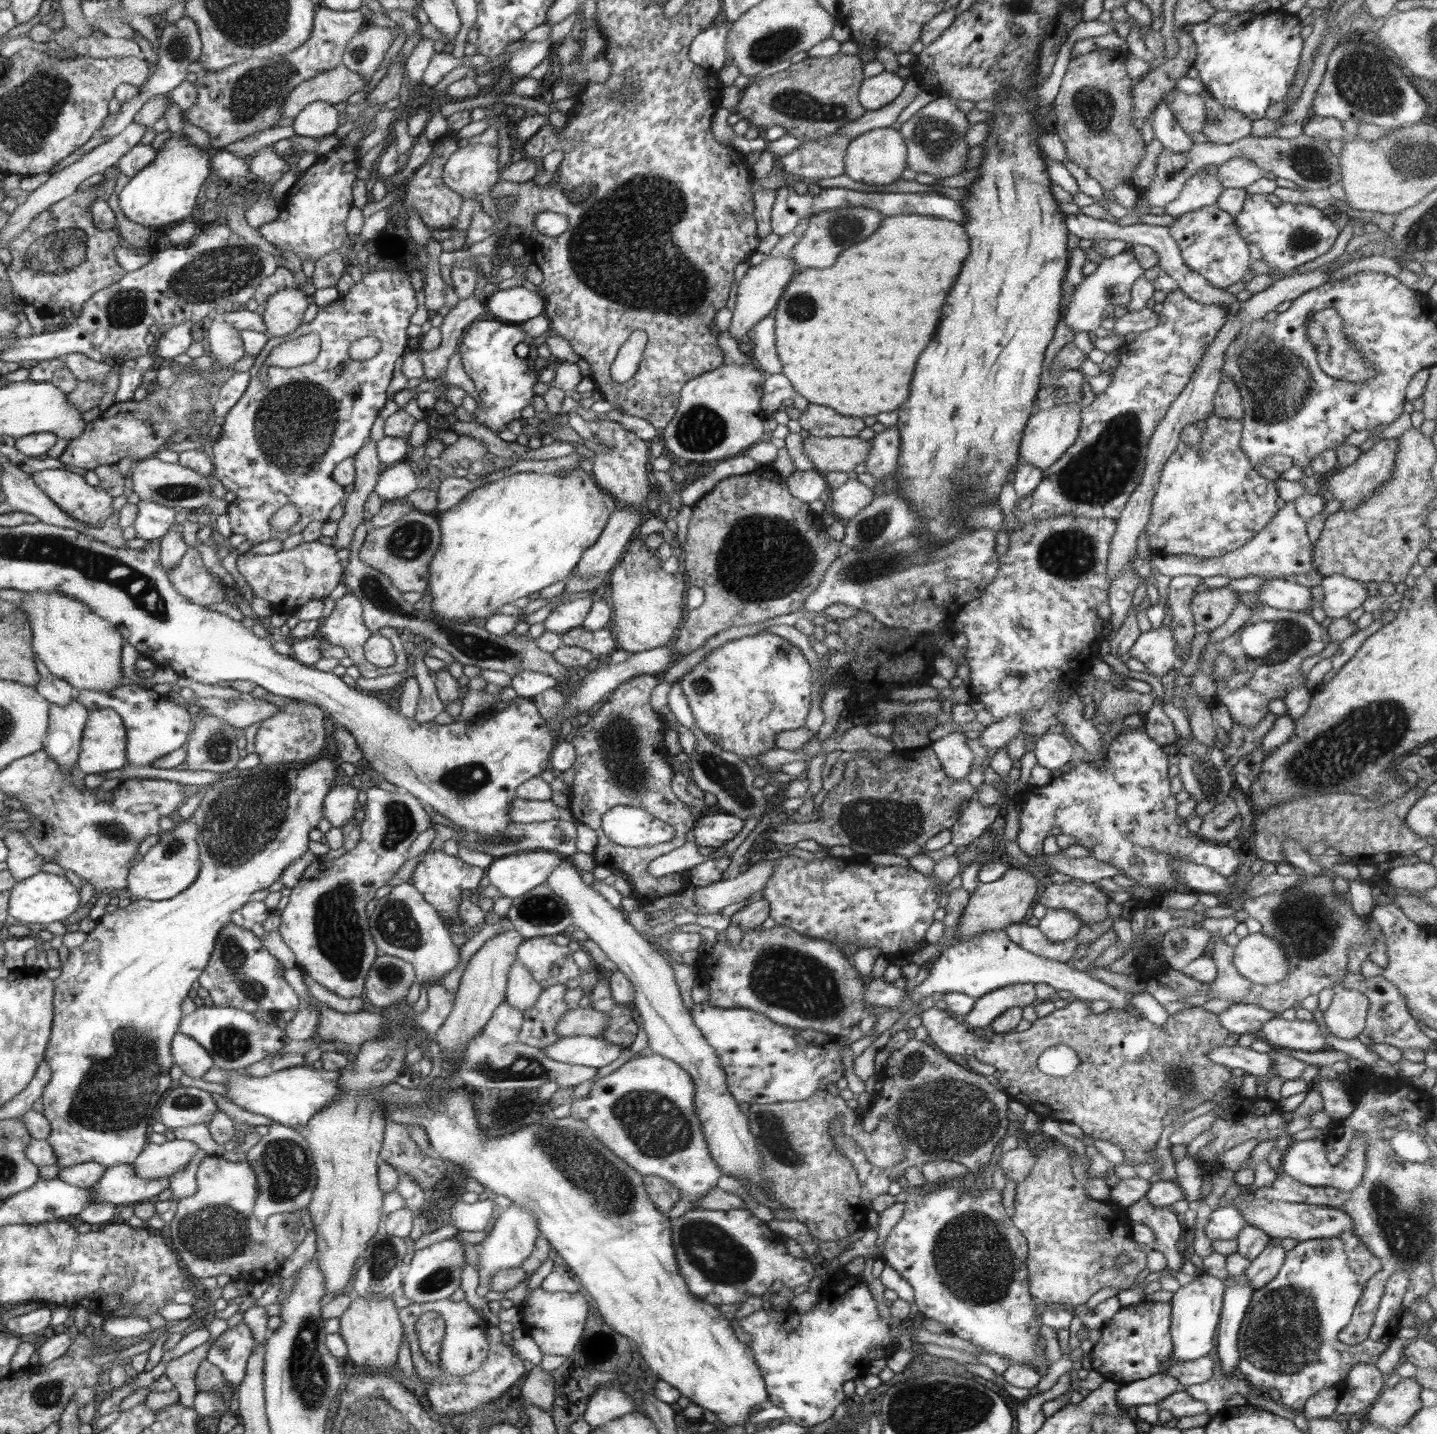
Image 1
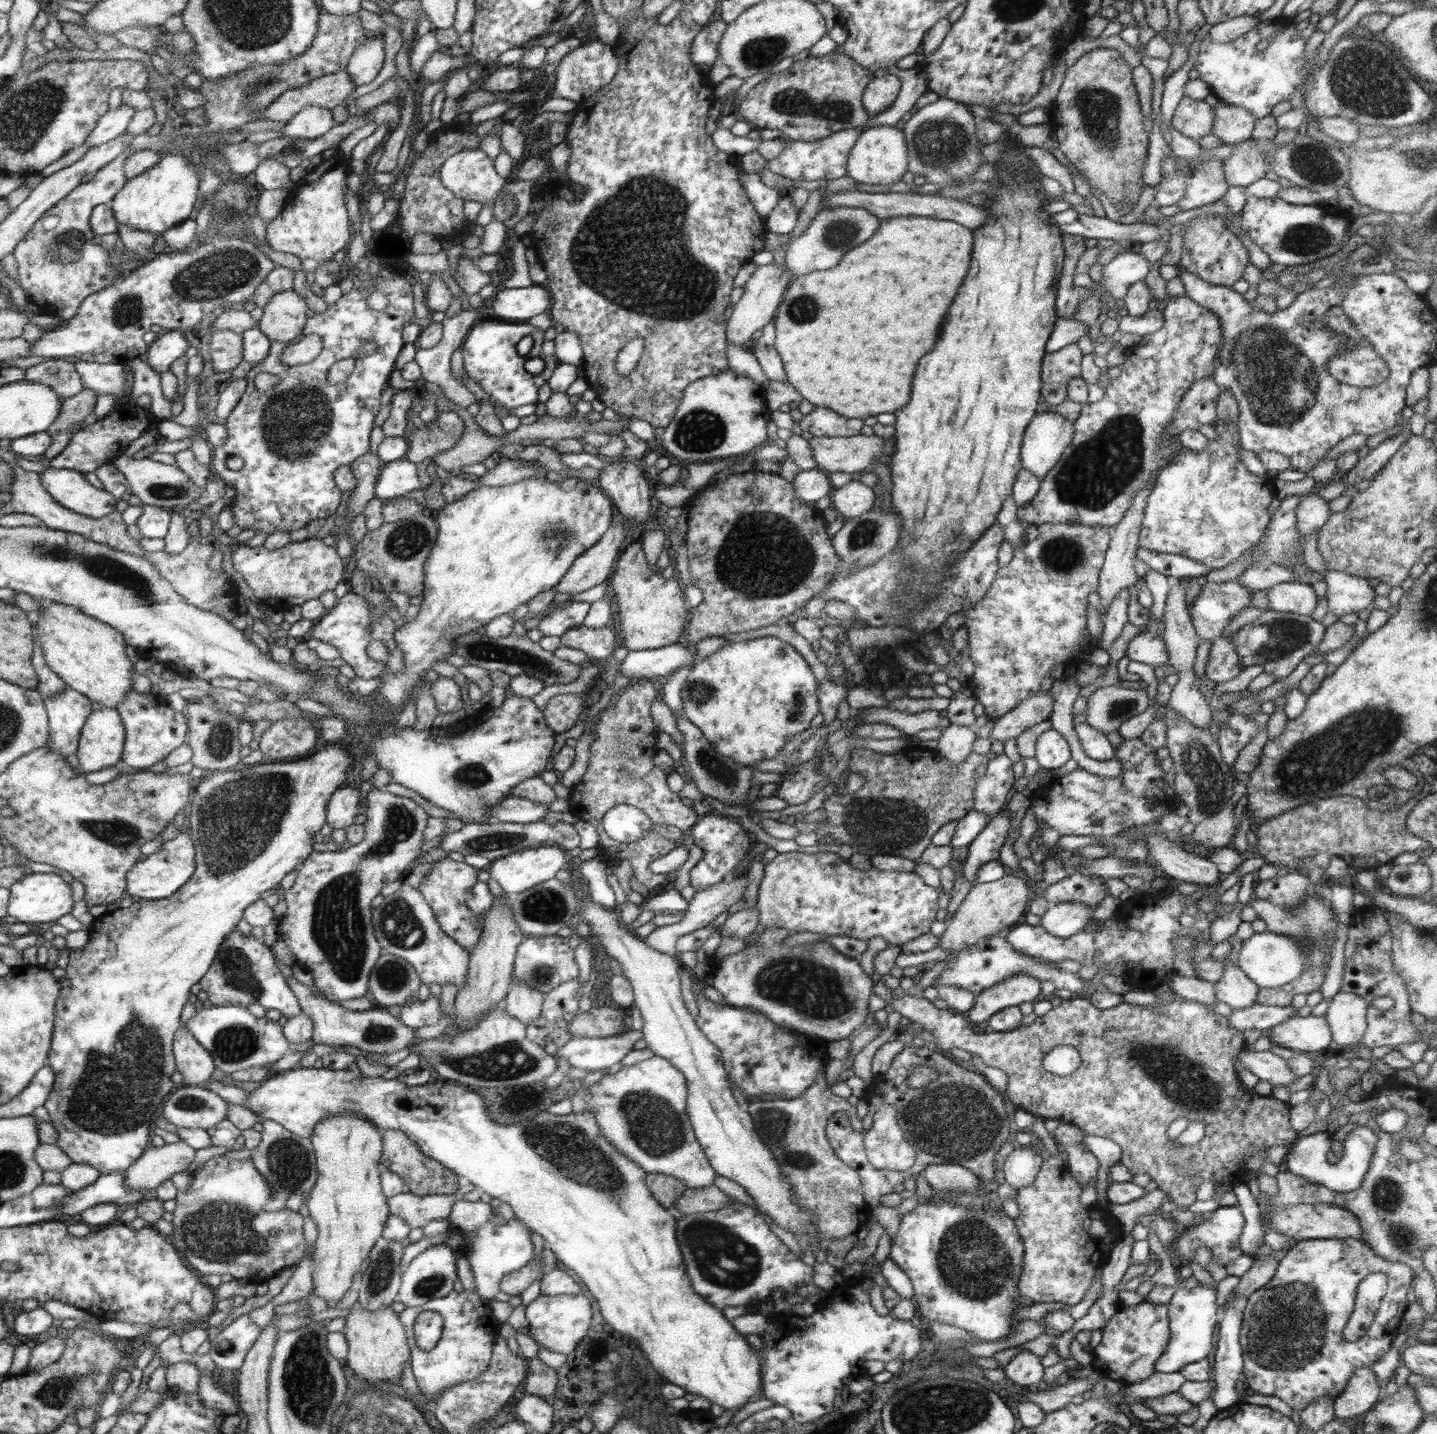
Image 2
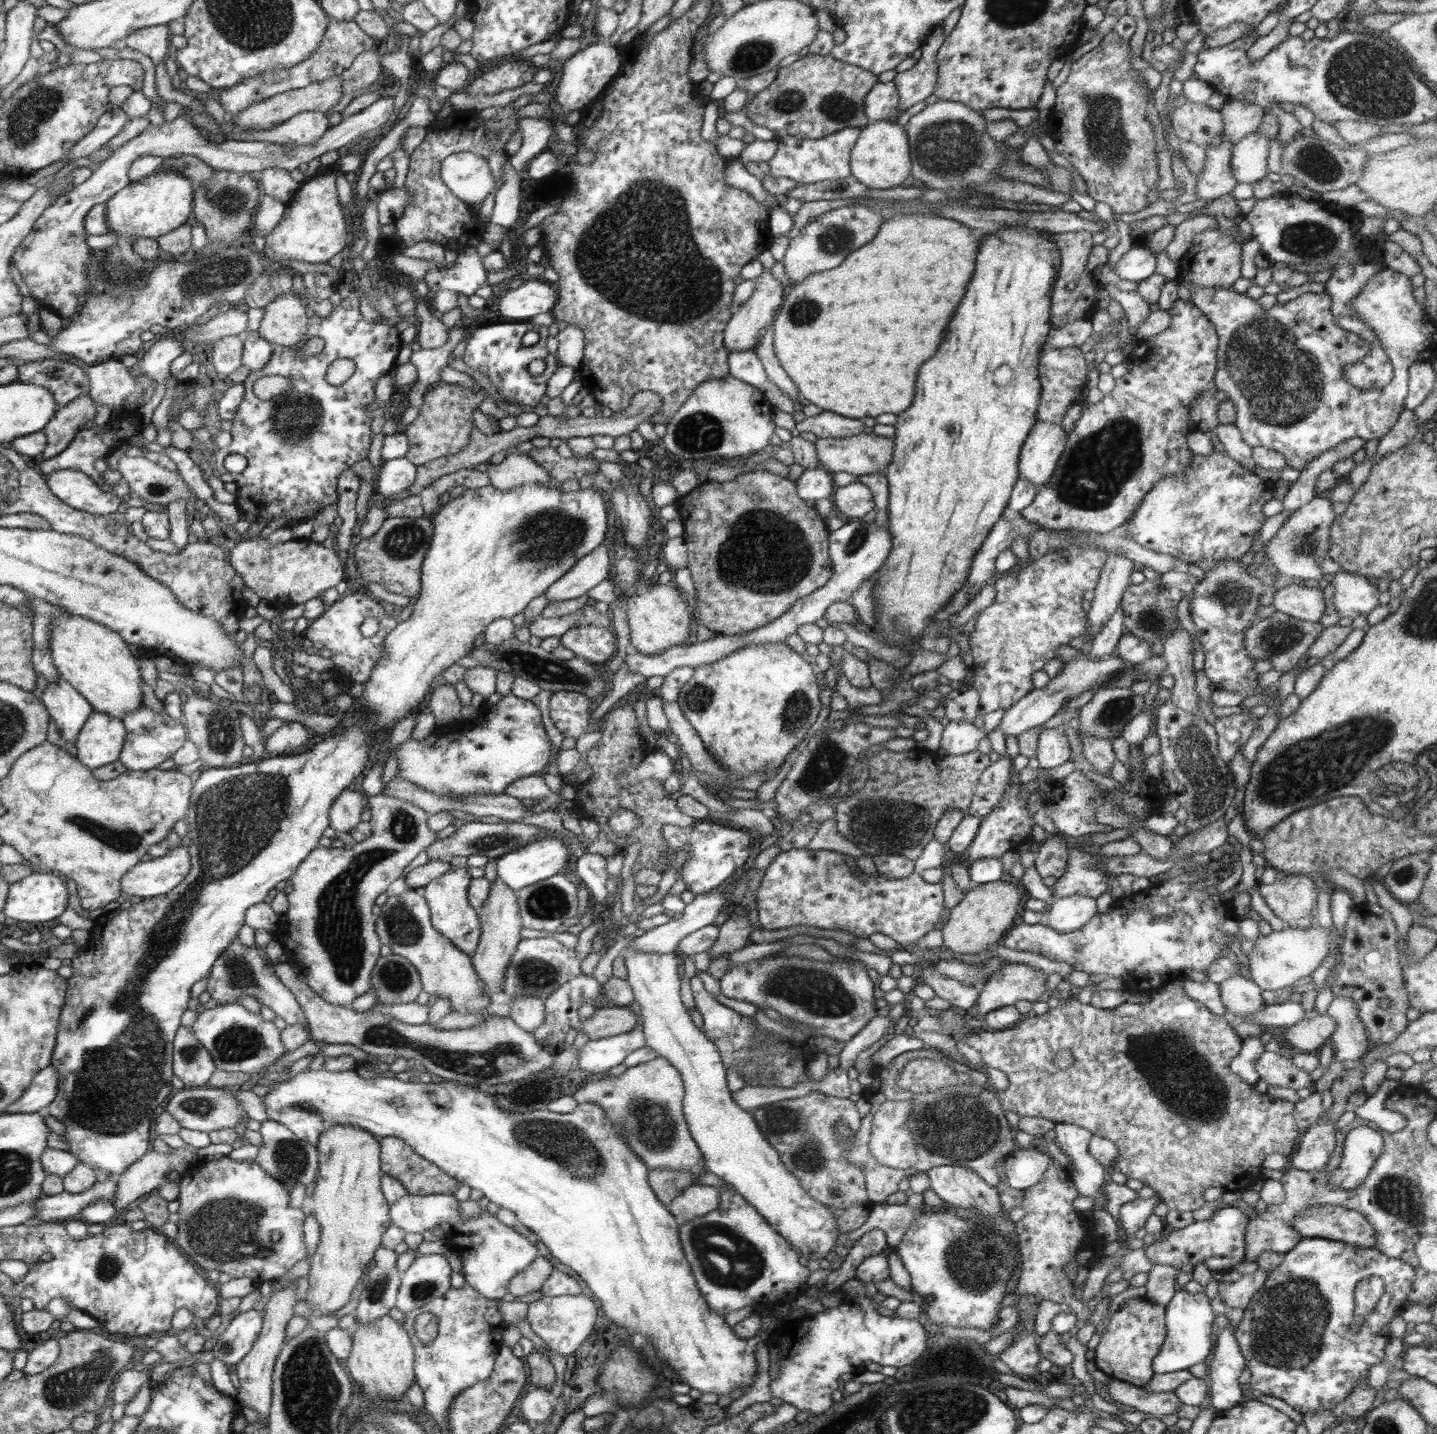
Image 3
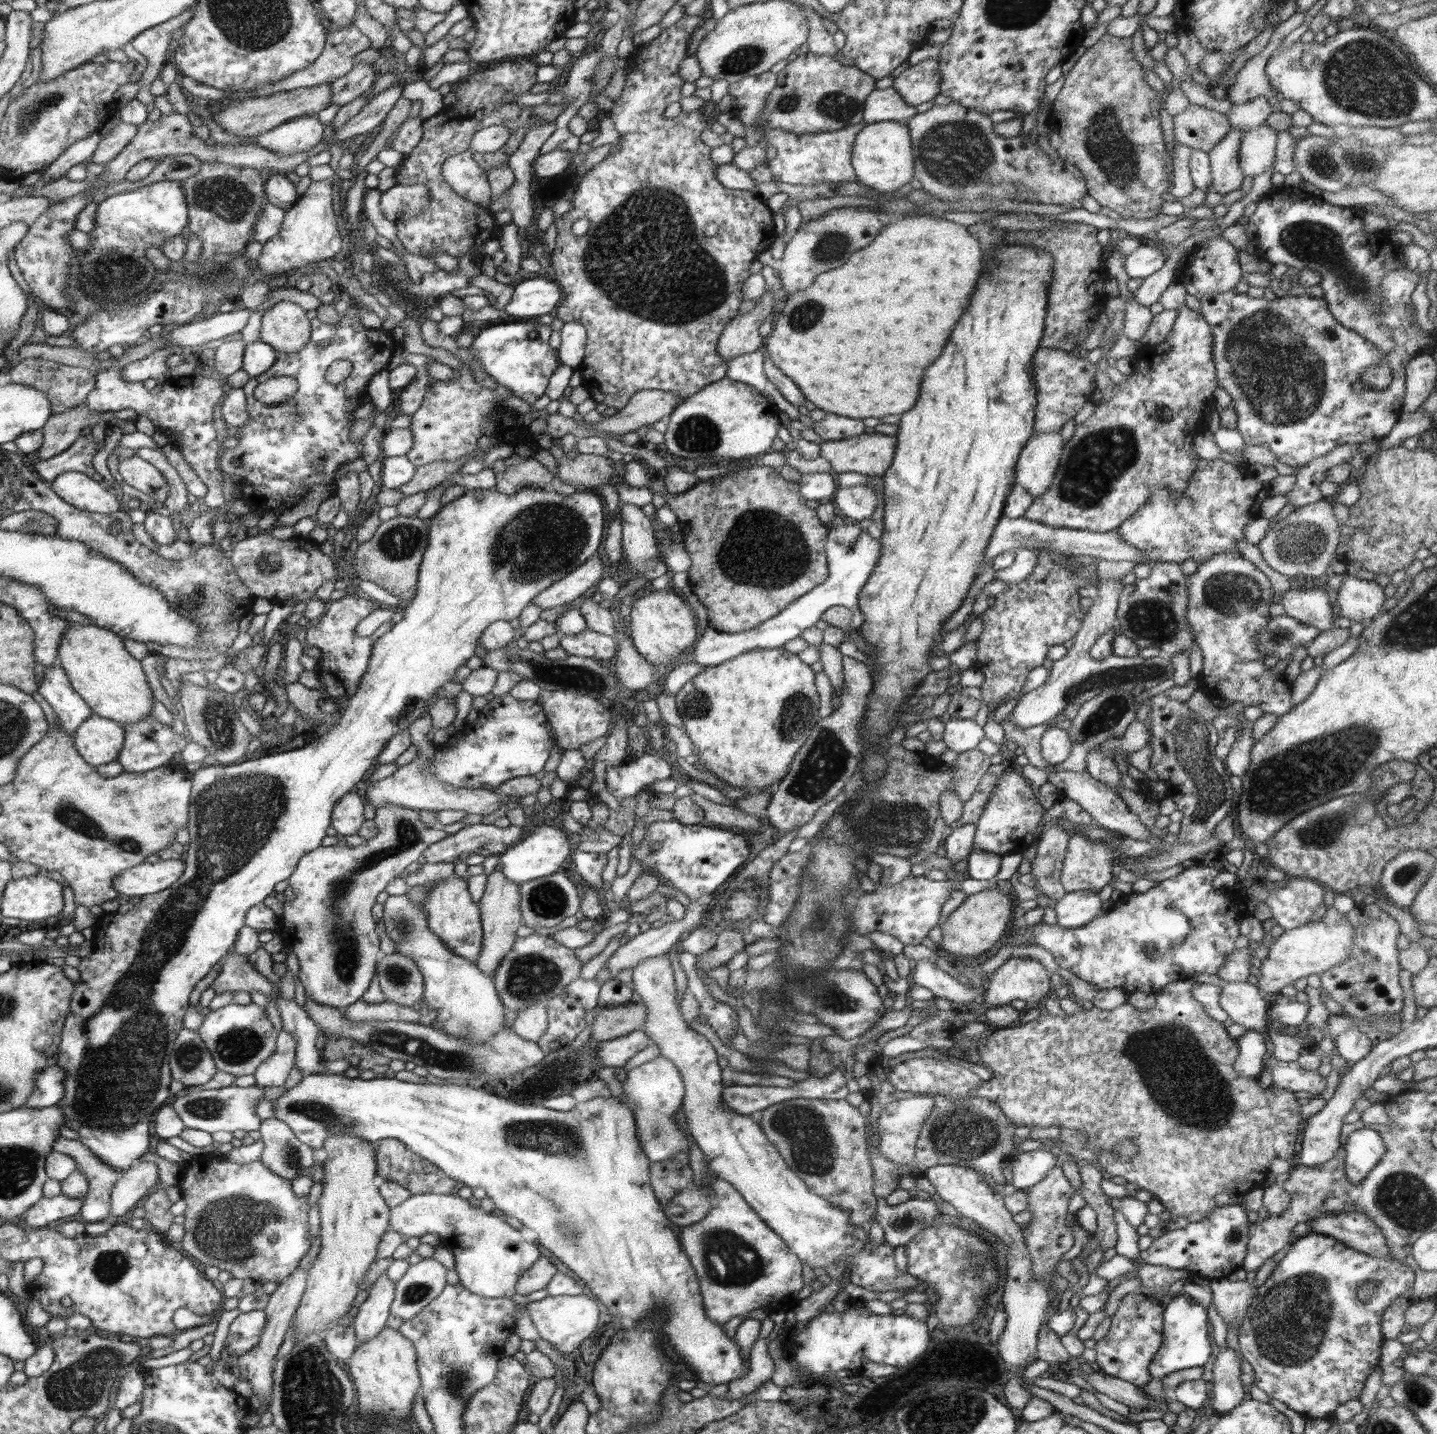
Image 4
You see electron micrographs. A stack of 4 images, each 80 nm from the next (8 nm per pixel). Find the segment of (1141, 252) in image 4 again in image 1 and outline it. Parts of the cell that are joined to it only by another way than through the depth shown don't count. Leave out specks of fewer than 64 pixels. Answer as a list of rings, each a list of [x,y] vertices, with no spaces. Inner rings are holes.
[[[1129,249],[1125,250],[1121,254],[1115,254],[1114,257],[1098,261],[1098,268],[1095,272],[1086,276],[1086,279],[1078,286],[1074,286],[1074,293],[1070,295],[1070,302],[1067,303],[1066,311],[1061,312],[1060,322],[1064,322],[1064,326],[1068,326],[1072,332],[1077,333],[1095,331],[1101,326],[1102,314],[1110,308],[1110,304],[1114,307],[1118,306],[1128,306],[1129,300],[1131,298],[1131,289],[1136,280],[1144,276],[1145,270],[1140,266],[1140,262],[1134,258],[1134,254],[1130,252]]]

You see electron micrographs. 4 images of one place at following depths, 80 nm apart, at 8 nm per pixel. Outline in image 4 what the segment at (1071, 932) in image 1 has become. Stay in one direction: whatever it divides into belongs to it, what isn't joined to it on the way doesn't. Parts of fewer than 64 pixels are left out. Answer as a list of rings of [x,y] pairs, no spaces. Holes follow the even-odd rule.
[[[1067,892],[1053,908],[1057,914],[1057,924],[1064,928],[1084,927],[1101,913],[1102,903],[1097,892]]]

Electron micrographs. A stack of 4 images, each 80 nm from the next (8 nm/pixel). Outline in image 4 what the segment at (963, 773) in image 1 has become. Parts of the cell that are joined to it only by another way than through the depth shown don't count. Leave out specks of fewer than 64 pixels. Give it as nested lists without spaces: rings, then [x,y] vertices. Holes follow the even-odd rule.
[[[951,718],[945,724],[942,741],[944,741],[946,749],[954,750],[954,752],[964,753],[977,749],[985,738],[982,726],[977,724],[975,719]]]

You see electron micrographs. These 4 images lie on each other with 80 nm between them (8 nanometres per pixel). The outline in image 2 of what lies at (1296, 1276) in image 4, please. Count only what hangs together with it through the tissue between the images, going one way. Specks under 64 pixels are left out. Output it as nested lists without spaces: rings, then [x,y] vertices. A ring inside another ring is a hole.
[[[1314,1239],[1296,1242],[1296,1245],[1288,1251],[1288,1254],[1280,1260],[1276,1274],[1272,1276],[1270,1282],[1248,1297],[1247,1307],[1243,1311],[1244,1316],[1242,1317],[1242,1324],[1239,1332],[1239,1344],[1241,1345],[1243,1354],[1243,1376],[1246,1377],[1248,1386],[1260,1394],[1266,1394],[1266,1396],[1278,1396],[1278,1398],[1281,1398],[1281,1400],[1291,1406],[1294,1412],[1299,1412],[1308,1408],[1313,1402],[1316,1402],[1323,1396],[1329,1396],[1334,1400],[1338,1395],[1344,1392],[1349,1378],[1354,1375],[1354,1371],[1356,1371],[1356,1369],[1362,1367],[1371,1368],[1391,1350],[1393,1340],[1399,1333],[1397,1326],[1400,1324],[1400,1321],[1403,1320],[1403,1314],[1405,1313],[1406,1307],[1409,1305],[1407,1302],[1407,1295],[1410,1291],[1410,1285],[1414,1277],[1412,1271],[1412,1267],[1410,1266],[1406,1266],[1398,1262],[1388,1262],[1388,1259],[1375,1254],[1374,1250],[1371,1250],[1370,1246],[1367,1246],[1366,1242],[1357,1239]],[[1375,1273],[1386,1274],[1389,1288],[1383,1297],[1379,1309],[1376,1311],[1374,1320],[1367,1328],[1366,1334],[1363,1334],[1362,1338],[1359,1338],[1354,1342],[1350,1342],[1343,1337],[1343,1328],[1346,1326],[1351,1312],[1353,1311],[1358,1284],[1362,1282],[1362,1278],[1366,1278],[1366,1276]]]

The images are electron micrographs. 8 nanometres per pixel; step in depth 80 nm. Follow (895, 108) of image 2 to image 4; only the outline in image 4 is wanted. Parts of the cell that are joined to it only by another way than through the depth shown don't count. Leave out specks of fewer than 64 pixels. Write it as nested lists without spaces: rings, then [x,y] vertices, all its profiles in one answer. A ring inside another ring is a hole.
[[[923,60],[913,65],[911,71],[896,76],[892,87],[896,88],[908,104],[917,107],[918,104],[924,104],[938,96],[941,83],[938,72],[936,61]]]

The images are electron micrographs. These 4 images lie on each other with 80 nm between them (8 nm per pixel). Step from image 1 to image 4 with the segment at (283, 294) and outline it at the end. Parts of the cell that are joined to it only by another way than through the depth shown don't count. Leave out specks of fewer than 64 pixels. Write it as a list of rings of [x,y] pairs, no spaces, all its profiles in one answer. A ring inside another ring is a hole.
[[[278,302],[262,316],[262,329],[260,330],[260,341],[264,341],[276,350],[276,352],[298,352],[308,344],[310,340],[310,318],[306,316],[306,310],[294,302]]]

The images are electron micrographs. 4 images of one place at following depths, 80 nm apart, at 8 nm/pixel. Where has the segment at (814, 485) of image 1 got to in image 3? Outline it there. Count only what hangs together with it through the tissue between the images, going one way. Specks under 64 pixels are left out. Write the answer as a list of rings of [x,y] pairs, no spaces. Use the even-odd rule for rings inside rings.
[[[824,468],[822,470],[805,469],[801,476],[795,480],[797,493],[802,500],[822,500],[822,498],[832,499],[835,491],[835,484],[832,475]]]

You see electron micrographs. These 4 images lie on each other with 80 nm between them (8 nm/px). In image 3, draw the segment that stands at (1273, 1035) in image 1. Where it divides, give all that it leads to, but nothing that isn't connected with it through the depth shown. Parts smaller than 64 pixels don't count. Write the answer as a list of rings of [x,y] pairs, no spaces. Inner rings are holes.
[[[1325,1012],[1313,1014],[1296,1025],[1286,1027],[1288,1031],[1284,1031],[1278,1040],[1286,1041],[1290,1048],[1300,1048],[1304,1053],[1318,1053],[1336,1030],[1336,1022]]]

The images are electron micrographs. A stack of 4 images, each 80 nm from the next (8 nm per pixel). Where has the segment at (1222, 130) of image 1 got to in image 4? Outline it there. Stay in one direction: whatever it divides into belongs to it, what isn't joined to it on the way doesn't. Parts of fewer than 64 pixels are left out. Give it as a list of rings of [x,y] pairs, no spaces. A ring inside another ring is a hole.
[[[1266,96],[1253,98],[1244,104],[1233,104],[1226,116],[1231,122],[1232,129],[1246,132],[1263,125],[1272,113],[1273,106]]]

